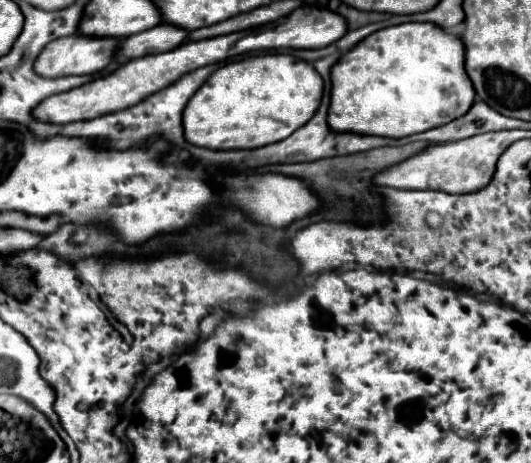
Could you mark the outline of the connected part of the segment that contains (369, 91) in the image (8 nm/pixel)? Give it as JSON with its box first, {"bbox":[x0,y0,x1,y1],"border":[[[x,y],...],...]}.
{"bbox":[328,23,474,137],"border":[[[402,23],[394,27],[380,29],[366,39],[362,39],[356,47],[352,47],[348,53],[344,53],[330,71],[332,77],[332,91],[330,91],[330,109],[328,109],[328,125],[332,131],[346,131],[356,135],[378,135],[378,137],[408,137],[414,133],[422,133],[428,129],[434,129],[438,125],[446,125],[448,121],[454,121],[468,113],[468,109],[474,103],[474,91],[470,89],[470,81],[466,81],[466,71],[462,69],[462,41],[456,35],[448,35],[444,29],[438,29],[434,23]]]}

